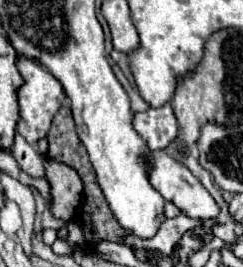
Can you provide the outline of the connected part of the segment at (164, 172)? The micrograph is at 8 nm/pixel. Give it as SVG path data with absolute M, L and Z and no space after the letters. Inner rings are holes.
M151 152L151 184L189 218L215 218L219 206L205 186L179 160L163 152Z

